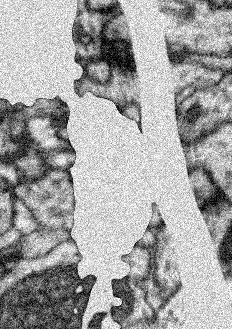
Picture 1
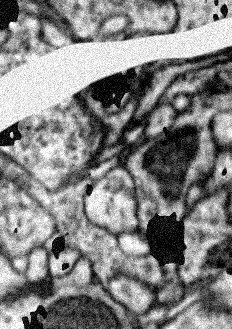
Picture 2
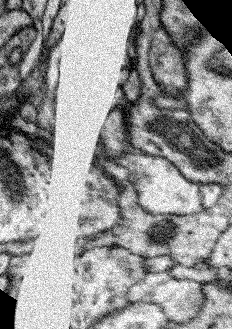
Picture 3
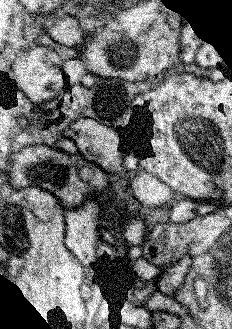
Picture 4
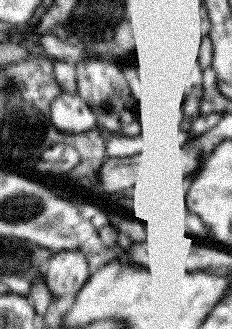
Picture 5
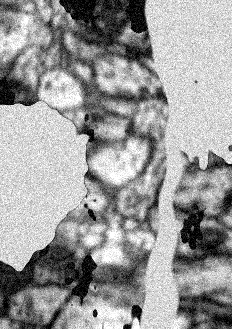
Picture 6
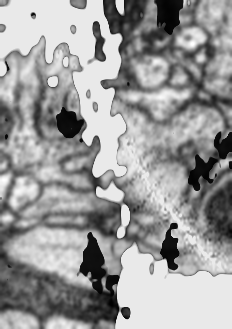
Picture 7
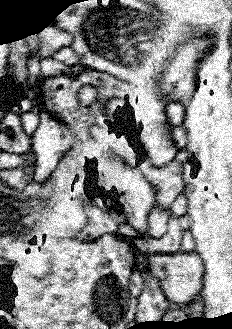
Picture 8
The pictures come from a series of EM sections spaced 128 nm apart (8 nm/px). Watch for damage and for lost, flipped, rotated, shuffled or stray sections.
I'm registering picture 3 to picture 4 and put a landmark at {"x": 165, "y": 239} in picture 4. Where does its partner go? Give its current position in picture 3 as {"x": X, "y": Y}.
{"x": 44, "y": 90}

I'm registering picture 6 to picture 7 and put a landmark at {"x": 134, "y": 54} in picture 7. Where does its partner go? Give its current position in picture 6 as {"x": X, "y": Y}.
{"x": 123, "y": 62}

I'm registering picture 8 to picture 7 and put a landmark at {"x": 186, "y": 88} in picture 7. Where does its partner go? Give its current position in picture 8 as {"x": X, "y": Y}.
{"x": 26, "y": 117}

